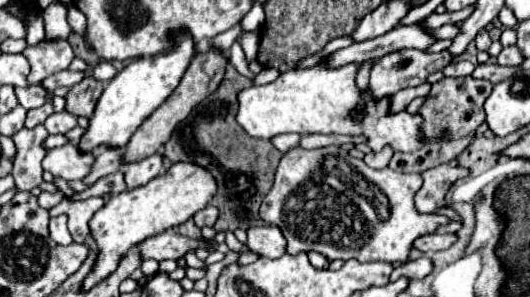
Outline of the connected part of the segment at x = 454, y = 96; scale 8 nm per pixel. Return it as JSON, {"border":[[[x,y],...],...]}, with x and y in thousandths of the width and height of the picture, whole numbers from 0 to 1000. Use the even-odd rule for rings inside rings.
{"border":[[[840,259],[813,293],[802,354],[791,367],[798,394],[794,448],[798,448],[798,495],[783,515],[745,515],[734,562],[757,582],[798,582],[802,569],[825,562],[832,549],[855,542],[896,461],[896,434],[915,407],[911,340],[926,313],[926,279],[892,266],[892,259]]]}

